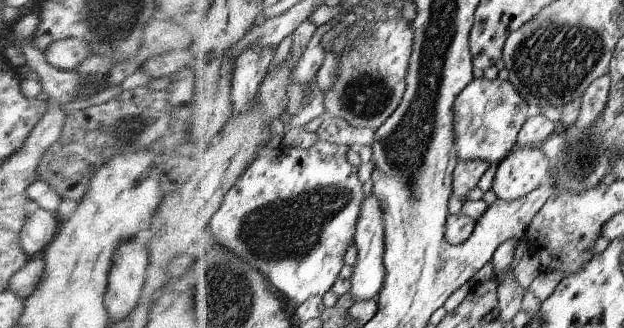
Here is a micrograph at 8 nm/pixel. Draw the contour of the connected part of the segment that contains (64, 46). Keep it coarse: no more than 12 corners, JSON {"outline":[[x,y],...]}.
{"outline":[[60,39],[42,52],[57,69],[91,56],[83,39]]}

